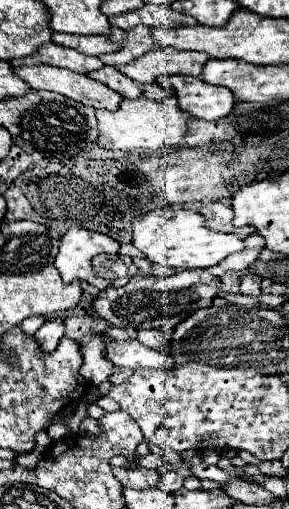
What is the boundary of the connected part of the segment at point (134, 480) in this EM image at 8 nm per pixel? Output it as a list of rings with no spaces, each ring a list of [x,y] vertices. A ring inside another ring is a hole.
[[[113,467],[113,475],[123,483],[123,487],[129,489],[147,489],[157,485],[159,481],[159,473],[155,469],[145,469],[145,467],[135,467],[135,469]]]

